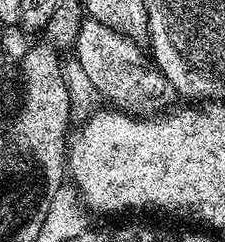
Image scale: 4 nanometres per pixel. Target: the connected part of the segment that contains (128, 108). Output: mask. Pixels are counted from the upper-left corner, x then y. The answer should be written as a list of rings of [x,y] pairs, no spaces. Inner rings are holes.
[[[87,17],[78,28],[72,53],[88,80],[92,80],[95,91],[101,97],[103,94],[111,107],[135,116],[154,116],[175,105],[176,91],[169,80],[151,65],[144,50],[142,55],[138,46],[141,45],[135,39],[126,38],[108,28],[108,24],[100,24],[94,18]]]

